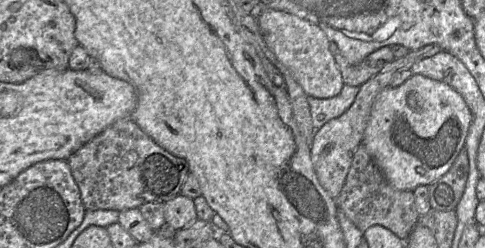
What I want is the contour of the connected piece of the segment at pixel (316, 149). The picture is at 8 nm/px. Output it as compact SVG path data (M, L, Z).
M437 44L426 45L418 50L410 51L406 56L387 64L378 74L366 81L359 87L359 92L350 108L341 116L330 120L323 127L315 131L312 145L311 158L314 170L321 186L327 193L336 199L346 181L354 153L360 144L362 144L365 129L367 127L372 106L378 95L389 87L394 74L402 69L411 69L411 67L424 58L431 57L444 51Z

